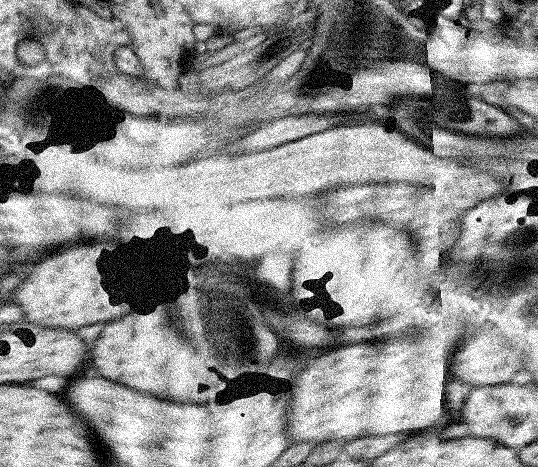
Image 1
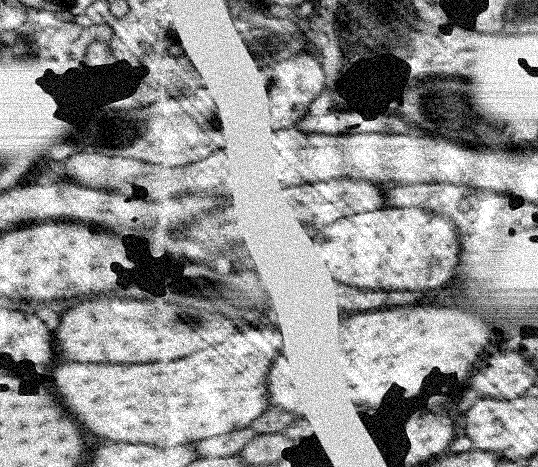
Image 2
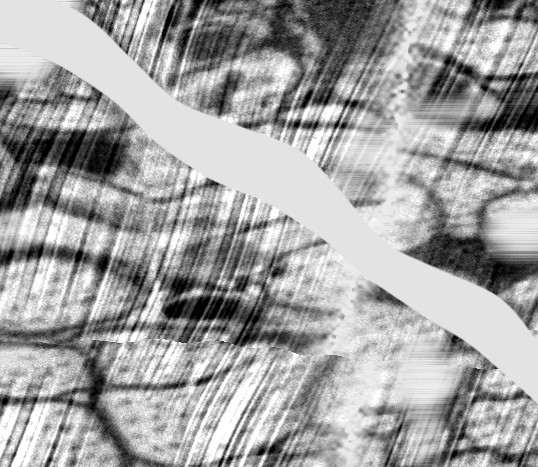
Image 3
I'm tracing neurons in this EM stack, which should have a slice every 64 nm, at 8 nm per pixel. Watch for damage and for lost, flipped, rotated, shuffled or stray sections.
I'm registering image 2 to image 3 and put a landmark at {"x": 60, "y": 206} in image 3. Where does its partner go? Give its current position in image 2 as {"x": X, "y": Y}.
{"x": 82, "y": 184}

